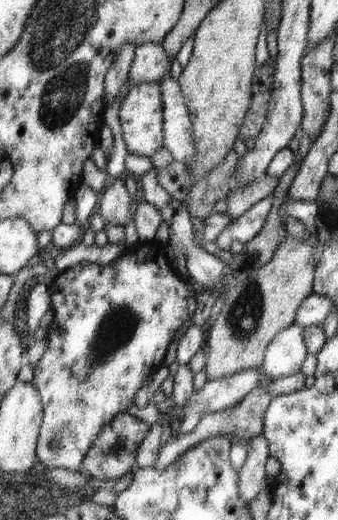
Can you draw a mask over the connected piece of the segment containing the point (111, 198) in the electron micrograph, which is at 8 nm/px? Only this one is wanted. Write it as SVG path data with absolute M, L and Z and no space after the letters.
M115 178L105 189L105 193L99 195L99 215L113 225L125 225L131 219L131 205L133 196L129 194L128 187L123 185L123 179Z

